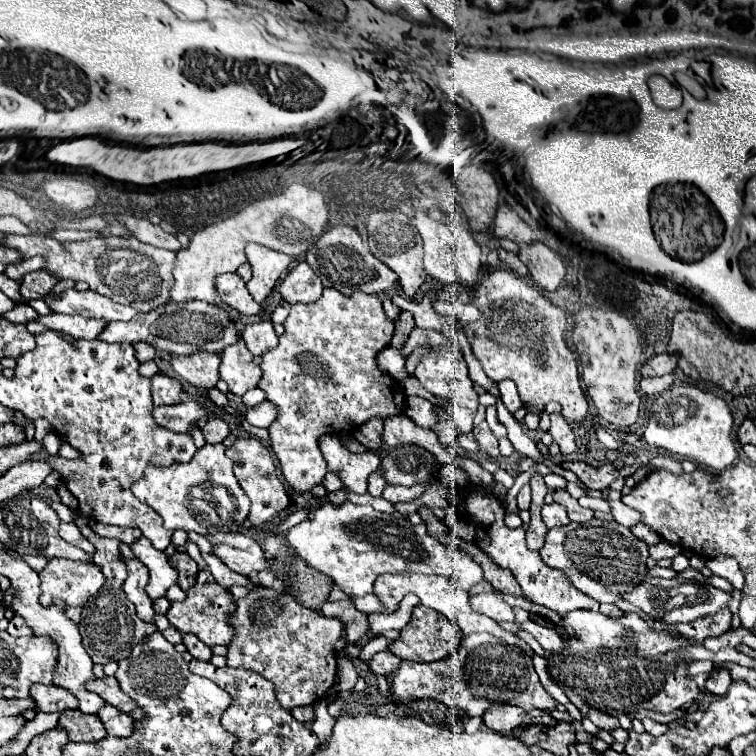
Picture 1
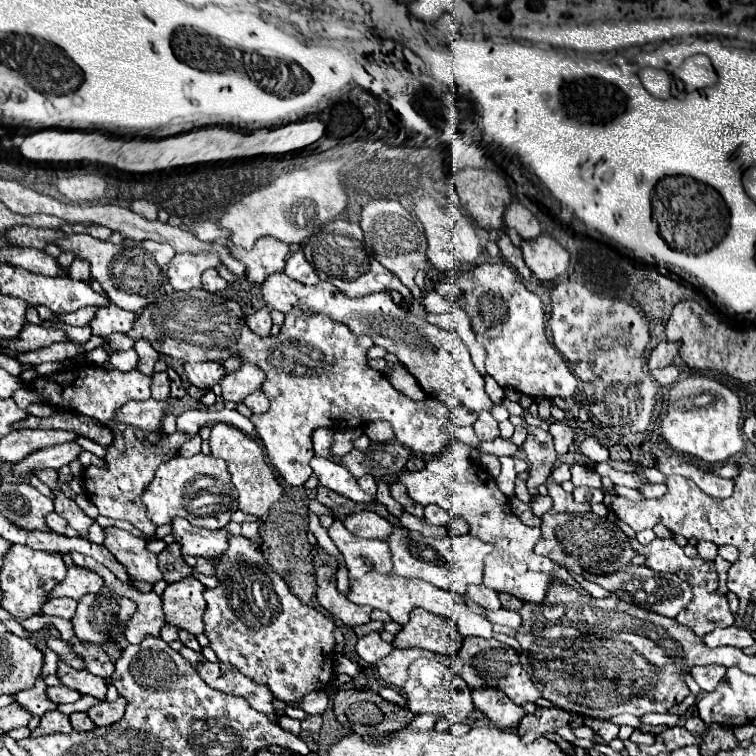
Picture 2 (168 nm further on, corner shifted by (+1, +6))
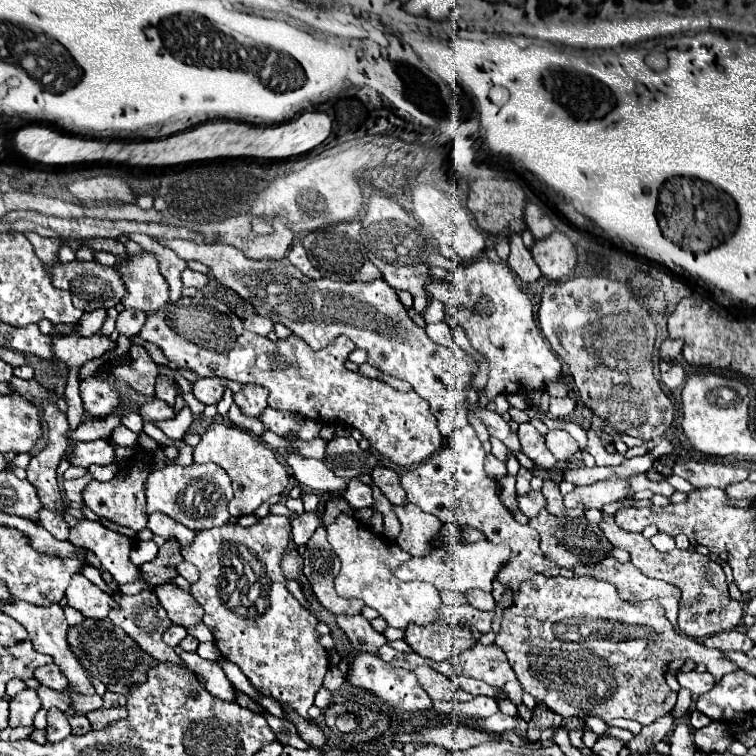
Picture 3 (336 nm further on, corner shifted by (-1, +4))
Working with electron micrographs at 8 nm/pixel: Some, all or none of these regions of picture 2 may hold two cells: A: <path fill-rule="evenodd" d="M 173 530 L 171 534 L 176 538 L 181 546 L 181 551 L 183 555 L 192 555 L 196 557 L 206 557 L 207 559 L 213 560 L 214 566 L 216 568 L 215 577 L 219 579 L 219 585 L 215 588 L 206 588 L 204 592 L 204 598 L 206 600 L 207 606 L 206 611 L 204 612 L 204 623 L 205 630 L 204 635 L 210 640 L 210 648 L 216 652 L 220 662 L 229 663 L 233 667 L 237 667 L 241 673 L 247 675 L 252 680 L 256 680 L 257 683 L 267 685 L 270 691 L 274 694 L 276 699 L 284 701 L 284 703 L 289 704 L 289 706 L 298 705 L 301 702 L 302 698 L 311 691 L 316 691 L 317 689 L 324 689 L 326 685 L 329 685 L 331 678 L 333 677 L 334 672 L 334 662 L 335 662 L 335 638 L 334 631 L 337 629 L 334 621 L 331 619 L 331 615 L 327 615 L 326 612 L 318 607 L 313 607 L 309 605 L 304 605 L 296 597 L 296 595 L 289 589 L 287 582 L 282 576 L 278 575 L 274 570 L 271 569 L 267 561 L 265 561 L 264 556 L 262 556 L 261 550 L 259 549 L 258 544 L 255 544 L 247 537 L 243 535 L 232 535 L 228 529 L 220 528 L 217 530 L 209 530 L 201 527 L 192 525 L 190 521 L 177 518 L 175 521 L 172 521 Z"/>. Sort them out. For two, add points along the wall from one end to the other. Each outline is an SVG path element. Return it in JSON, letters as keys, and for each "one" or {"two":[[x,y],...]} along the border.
{"A":{"two":[[231,534],[227,550],[213,560]]}}

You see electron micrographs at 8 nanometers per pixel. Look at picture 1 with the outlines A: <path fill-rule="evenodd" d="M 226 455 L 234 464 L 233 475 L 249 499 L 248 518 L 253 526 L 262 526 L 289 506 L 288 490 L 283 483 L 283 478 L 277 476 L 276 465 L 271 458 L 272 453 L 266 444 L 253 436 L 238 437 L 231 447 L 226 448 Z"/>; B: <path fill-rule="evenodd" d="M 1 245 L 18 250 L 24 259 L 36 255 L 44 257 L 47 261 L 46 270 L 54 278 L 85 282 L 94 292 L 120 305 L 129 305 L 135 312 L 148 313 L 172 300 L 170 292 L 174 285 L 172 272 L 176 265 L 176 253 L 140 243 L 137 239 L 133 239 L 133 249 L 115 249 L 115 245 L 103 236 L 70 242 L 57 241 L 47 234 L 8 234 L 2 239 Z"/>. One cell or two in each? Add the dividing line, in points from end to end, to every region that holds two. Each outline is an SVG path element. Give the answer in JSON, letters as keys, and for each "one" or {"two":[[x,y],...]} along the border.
{"A":"one","B":"one"}

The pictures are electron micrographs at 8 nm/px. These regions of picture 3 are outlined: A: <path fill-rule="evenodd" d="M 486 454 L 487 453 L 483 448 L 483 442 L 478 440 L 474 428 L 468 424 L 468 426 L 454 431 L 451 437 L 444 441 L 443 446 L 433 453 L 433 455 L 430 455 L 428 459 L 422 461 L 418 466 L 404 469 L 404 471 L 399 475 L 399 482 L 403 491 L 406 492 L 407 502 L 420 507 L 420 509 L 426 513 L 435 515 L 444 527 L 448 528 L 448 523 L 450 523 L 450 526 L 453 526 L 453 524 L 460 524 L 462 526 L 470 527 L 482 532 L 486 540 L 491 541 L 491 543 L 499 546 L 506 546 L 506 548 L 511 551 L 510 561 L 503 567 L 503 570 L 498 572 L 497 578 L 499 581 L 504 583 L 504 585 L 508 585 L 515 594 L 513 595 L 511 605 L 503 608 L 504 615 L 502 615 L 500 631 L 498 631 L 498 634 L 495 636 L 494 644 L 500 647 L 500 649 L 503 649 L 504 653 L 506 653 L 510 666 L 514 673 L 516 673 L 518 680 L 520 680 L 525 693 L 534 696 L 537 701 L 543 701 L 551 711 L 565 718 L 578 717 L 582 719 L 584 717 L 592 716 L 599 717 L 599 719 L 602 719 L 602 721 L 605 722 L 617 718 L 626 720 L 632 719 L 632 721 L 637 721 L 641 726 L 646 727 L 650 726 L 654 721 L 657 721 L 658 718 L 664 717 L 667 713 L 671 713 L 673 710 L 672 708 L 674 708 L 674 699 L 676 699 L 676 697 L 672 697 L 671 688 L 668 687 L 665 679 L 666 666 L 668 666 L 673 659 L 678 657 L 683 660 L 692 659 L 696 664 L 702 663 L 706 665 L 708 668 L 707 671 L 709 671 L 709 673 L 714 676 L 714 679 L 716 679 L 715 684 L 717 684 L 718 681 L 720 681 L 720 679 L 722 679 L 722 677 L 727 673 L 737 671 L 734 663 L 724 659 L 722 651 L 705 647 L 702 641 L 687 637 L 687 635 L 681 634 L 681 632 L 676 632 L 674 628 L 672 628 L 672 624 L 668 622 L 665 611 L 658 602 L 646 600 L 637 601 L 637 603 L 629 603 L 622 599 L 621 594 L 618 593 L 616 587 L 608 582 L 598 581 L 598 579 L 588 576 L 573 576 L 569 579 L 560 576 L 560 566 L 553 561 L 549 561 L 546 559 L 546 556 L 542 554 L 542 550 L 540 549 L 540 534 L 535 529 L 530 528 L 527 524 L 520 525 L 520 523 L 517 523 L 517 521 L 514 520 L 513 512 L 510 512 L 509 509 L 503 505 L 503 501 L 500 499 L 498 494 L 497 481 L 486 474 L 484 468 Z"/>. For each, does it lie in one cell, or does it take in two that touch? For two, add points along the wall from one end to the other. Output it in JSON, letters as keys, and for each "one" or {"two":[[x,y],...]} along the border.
{"A":{"two":[[559,574],[546,576],[536,573],[525,579],[514,591]]}}

